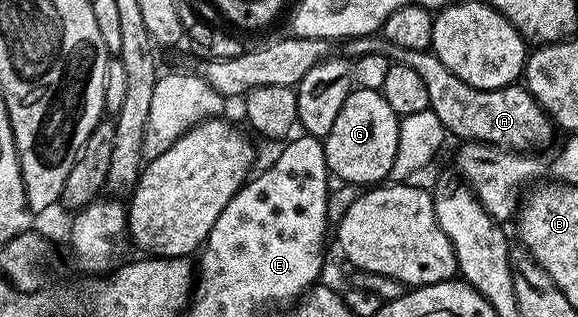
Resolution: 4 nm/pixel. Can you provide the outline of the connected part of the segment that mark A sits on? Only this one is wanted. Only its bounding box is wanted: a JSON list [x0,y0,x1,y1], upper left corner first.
[389,46,556,152]

